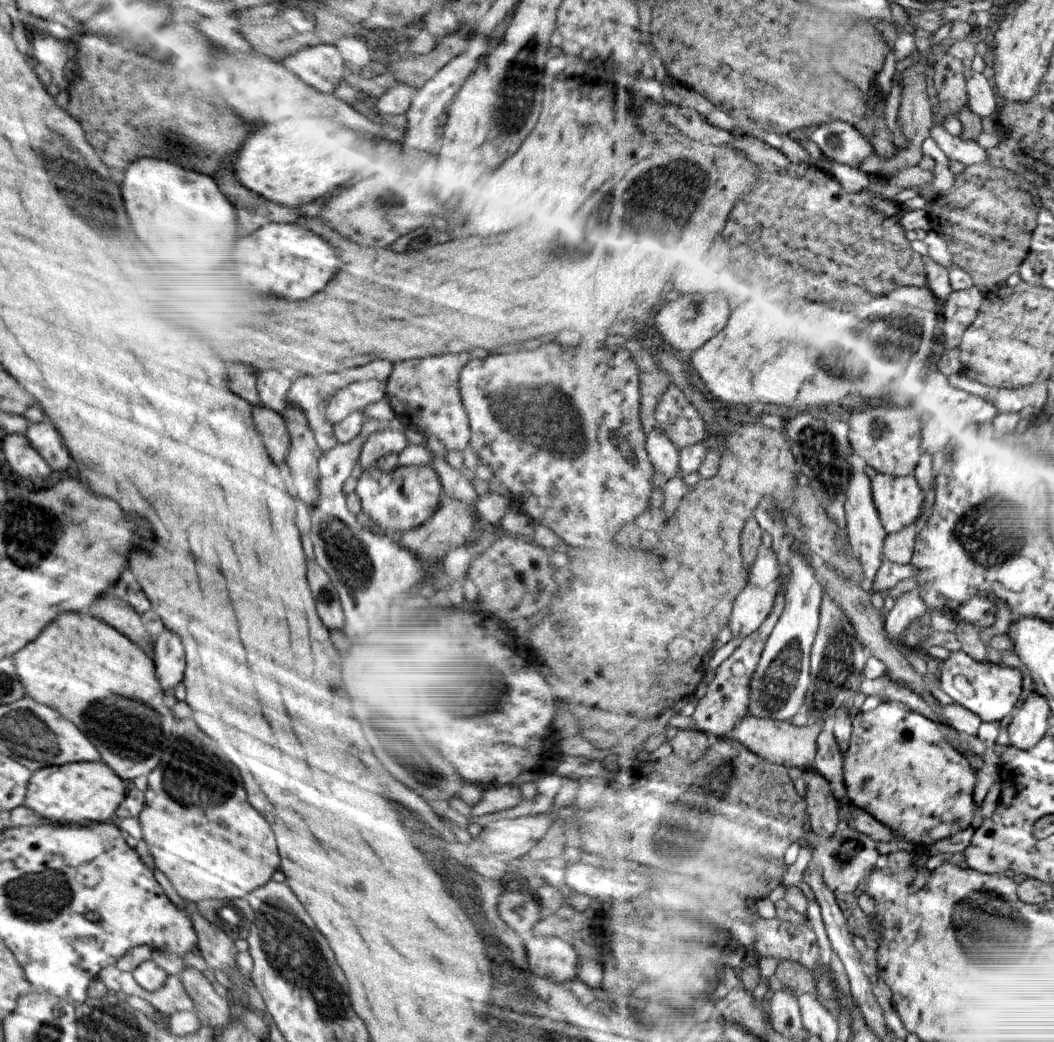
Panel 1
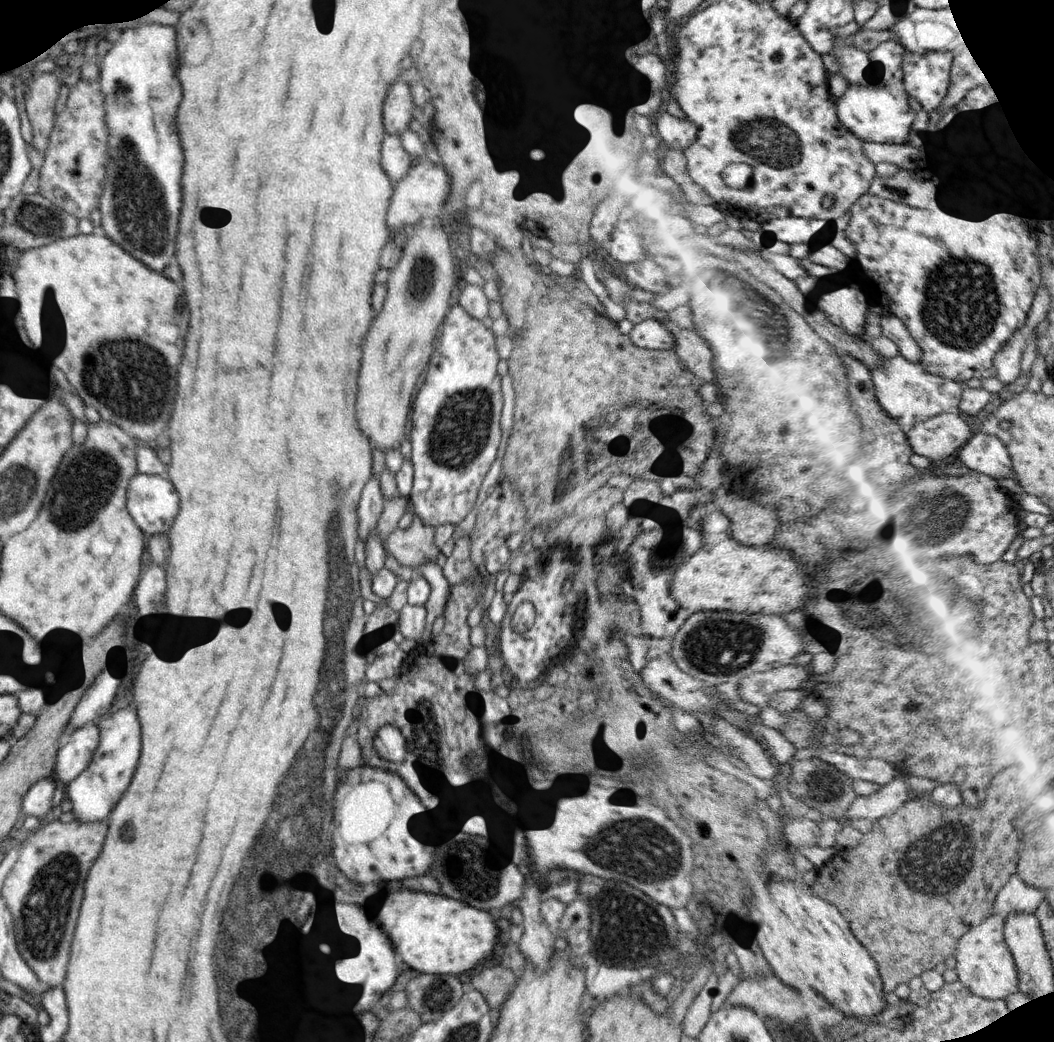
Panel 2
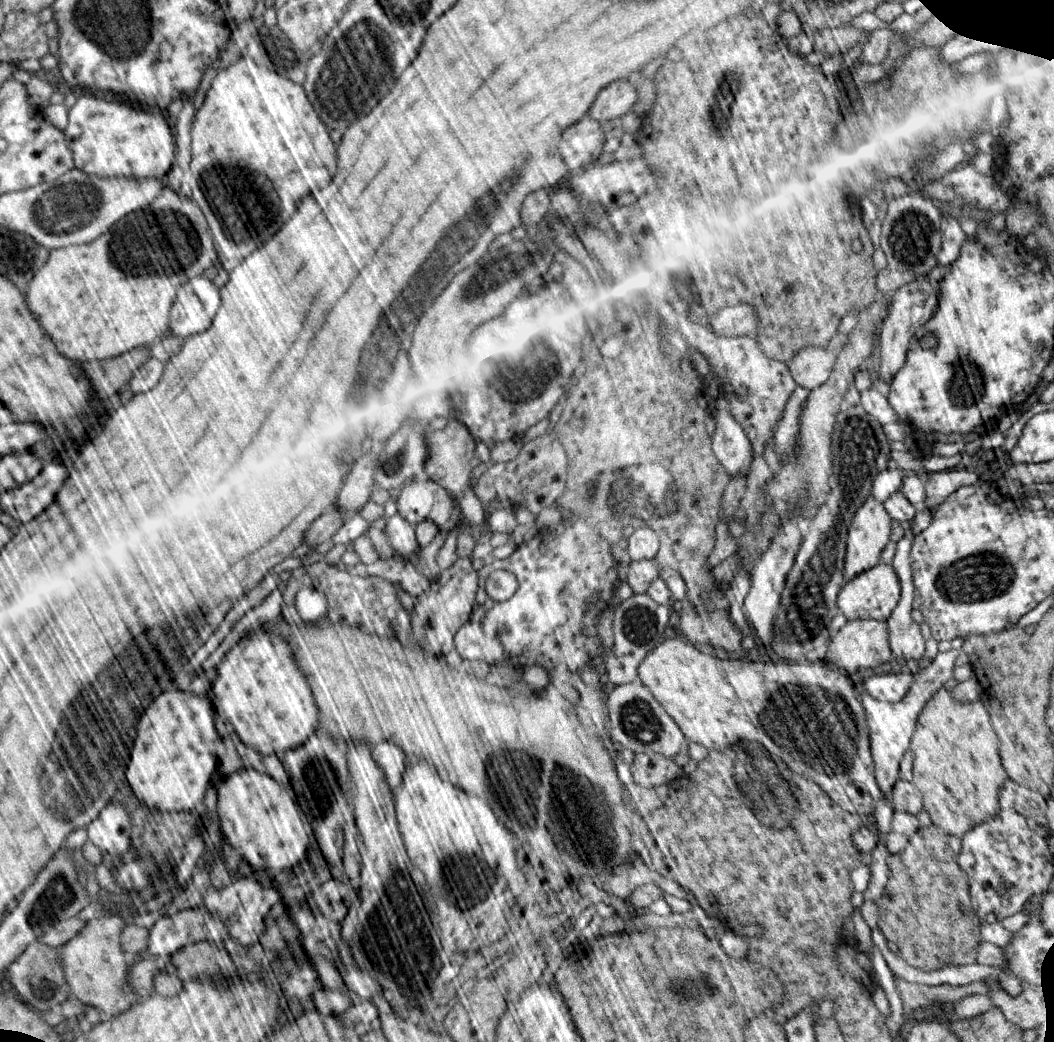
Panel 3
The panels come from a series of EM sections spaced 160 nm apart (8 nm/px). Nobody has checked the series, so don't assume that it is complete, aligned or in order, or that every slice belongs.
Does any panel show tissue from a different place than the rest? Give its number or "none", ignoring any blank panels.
none

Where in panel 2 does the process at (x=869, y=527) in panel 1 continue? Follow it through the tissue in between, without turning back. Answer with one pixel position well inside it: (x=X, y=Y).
(x=843, y=306)

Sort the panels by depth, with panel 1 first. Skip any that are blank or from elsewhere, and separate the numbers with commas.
1, 3, 2

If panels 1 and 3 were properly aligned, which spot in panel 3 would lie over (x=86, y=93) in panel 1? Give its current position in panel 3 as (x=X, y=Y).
(x=109, y=842)

